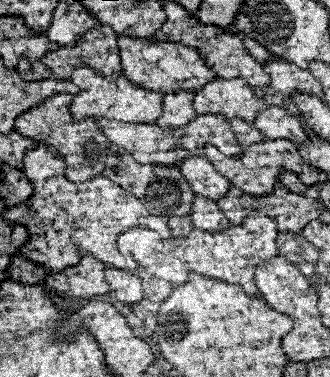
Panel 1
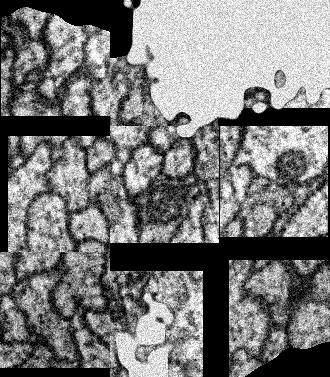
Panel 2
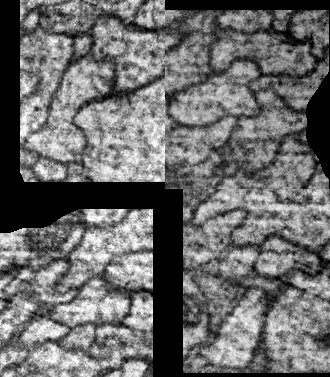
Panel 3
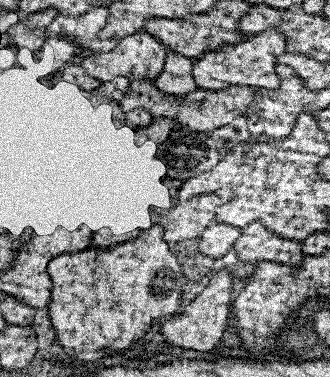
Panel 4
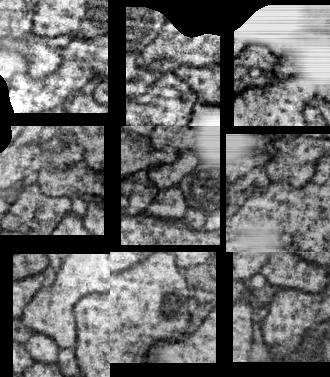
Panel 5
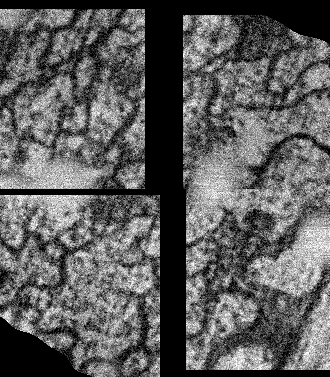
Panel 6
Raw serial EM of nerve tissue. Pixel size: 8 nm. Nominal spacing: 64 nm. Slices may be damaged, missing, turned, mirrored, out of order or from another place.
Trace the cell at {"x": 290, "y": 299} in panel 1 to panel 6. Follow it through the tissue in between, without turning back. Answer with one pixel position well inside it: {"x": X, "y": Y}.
{"x": 259, "y": 133}

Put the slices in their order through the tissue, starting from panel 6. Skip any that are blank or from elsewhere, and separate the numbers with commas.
6, 5, 4, 3, 2, 1

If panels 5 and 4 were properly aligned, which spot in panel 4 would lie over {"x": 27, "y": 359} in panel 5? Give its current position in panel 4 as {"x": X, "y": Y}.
{"x": 2, "y": 314}

